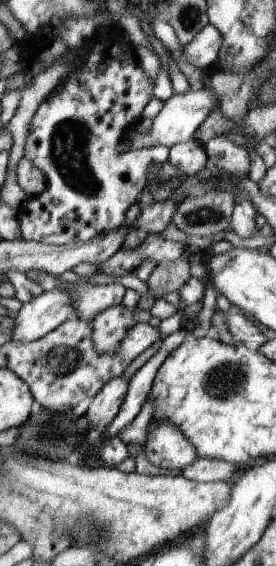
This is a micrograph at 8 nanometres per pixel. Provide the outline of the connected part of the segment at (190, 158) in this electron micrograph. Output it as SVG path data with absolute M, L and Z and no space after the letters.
M194 139L178 143L170 148L169 163L186 176L202 172L207 168L205 147Z

